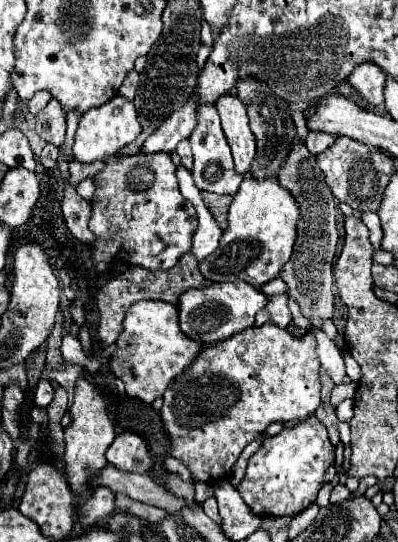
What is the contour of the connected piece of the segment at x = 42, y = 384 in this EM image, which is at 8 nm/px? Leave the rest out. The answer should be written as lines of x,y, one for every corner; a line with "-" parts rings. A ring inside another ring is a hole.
40,380
38,386
36,386
36,392
34,392
34,402
36,406
40,408
46,408
50,402
52,402
52,396
54,396
54,388
48,380

